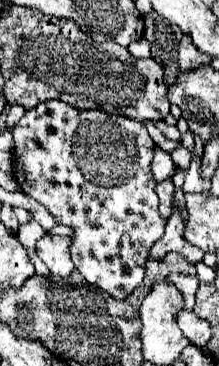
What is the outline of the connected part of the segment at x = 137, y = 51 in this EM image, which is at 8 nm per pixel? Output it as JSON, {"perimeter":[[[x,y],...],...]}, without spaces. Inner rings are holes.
{"perimeter":[[[144,38],[133,42],[128,46],[128,50],[136,59],[146,59],[151,57],[151,44]]]}

